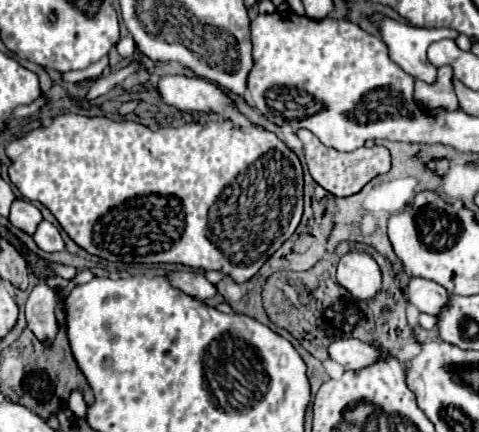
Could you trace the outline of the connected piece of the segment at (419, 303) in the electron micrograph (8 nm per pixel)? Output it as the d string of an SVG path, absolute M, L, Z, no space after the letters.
M410 278L406 294L408 294L408 302L420 312L440 314L440 310L448 308L448 298L450 298L448 290L444 290L440 284L432 280Z

